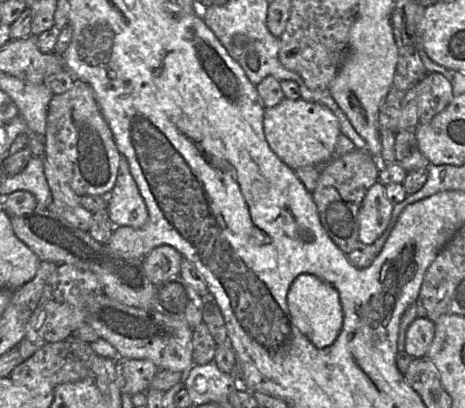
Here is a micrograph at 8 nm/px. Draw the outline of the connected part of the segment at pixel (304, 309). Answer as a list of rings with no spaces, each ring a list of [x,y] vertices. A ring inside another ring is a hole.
[[[300,274],[292,282],[287,301],[290,315],[298,329],[317,348],[332,345],[337,339],[343,325],[343,310],[339,292],[311,274]]]

